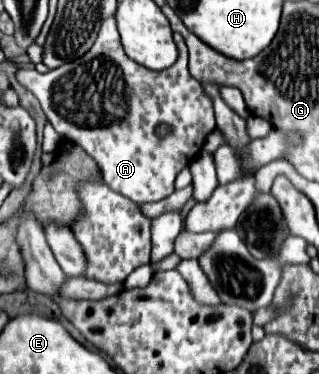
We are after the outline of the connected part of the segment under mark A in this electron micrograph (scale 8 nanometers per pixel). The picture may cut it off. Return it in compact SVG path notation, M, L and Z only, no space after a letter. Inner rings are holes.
M108 17L100 27L96 43L80 59L64 63L62 67L52 69L46 75L38 73L36 69L18 71L18 83L36 95L36 99L42 105L42 111L46 113L52 127L60 133L60 137L64 141L72 141L80 145L98 163L104 175L104 181L114 191L120 191L120 195L132 199L134 203L160 201L168 197L174 191L176 175L188 163L192 163L194 157L198 157L208 133L216 129L212 101L202 91L202 85L188 71L186 43L182 35L178 33L173 34L173 39L180 51L178 61L164 71L144 69L142 65L138 65L124 53L120 43L120 33L116 29L116 19ZM158 125L168 125L170 133L166 137L160 137L156 133Z

